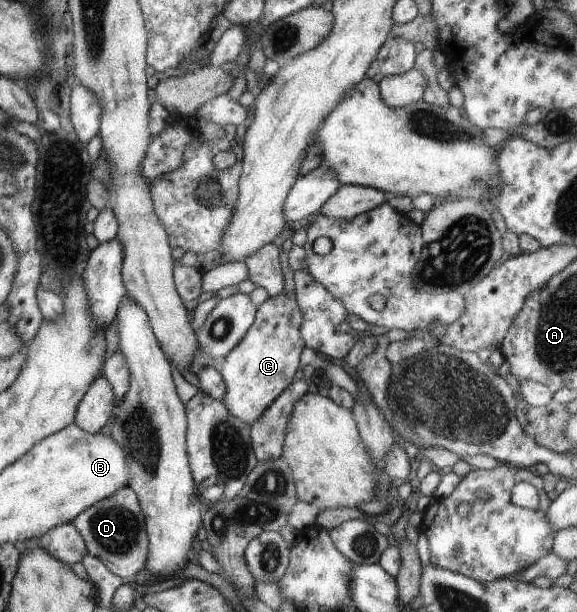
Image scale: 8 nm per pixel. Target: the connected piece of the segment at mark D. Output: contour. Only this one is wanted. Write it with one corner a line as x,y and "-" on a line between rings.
131,487
117,489
112,495
82,510
71,522
81,535
87,554
98,558
115,576
135,576
144,568
148,538
144,516

